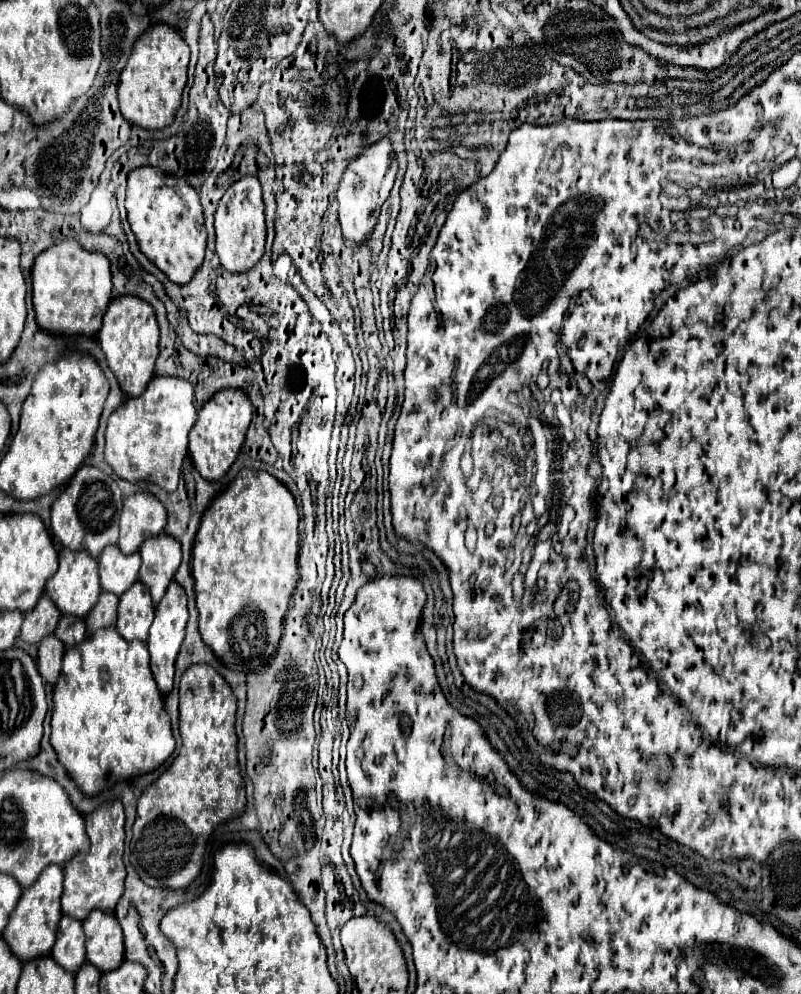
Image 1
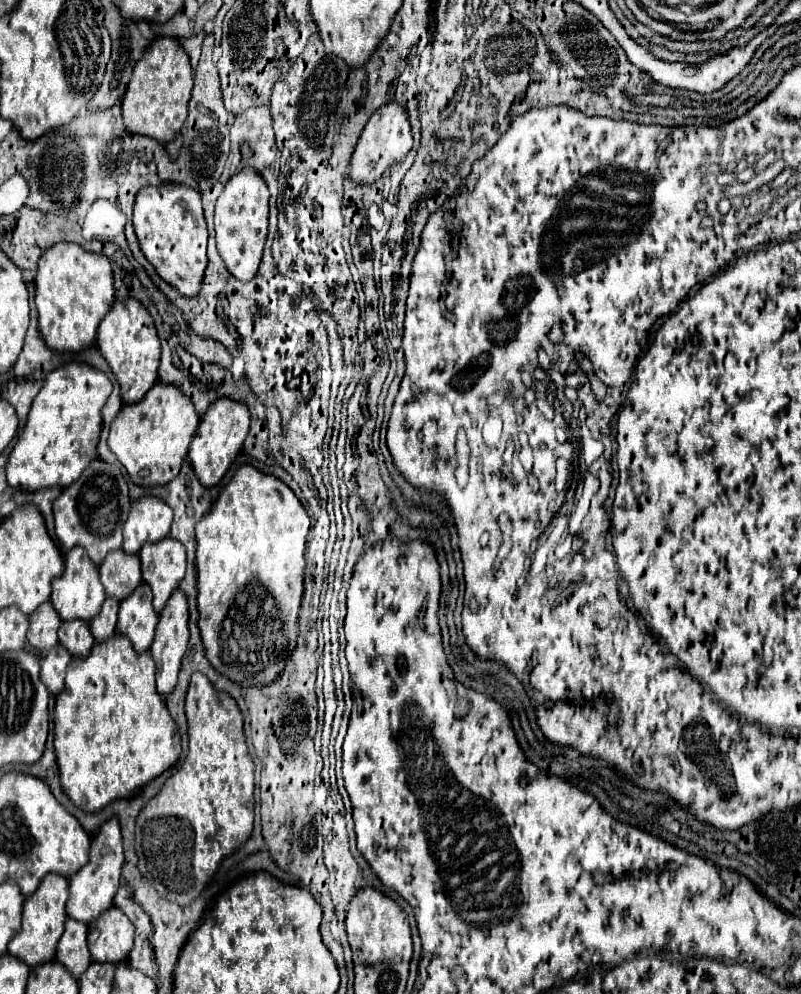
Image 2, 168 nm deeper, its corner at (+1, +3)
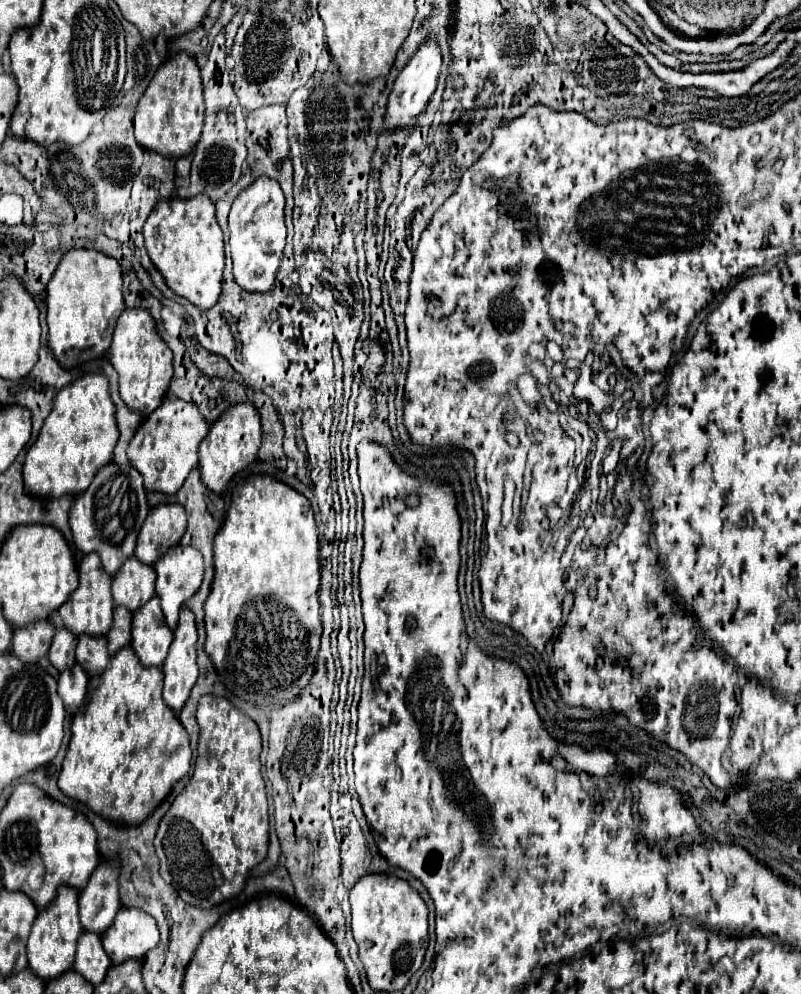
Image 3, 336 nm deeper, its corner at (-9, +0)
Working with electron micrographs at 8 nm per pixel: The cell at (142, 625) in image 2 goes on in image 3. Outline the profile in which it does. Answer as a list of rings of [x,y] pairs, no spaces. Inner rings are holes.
[[[154,596],[132,614],[132,648],[144,666],[162,666],[172,642],[172,630],[164,622],[160,598]]]

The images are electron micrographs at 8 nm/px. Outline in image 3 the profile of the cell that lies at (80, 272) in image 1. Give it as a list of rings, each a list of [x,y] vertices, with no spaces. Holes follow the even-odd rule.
[[[74,248],[66,252],[46,288],[48,304],[48,346],[62,366],[72,368],[96,356],[104,356],[110,348],[114,322],[124,310],[122,268],[102,252]]]

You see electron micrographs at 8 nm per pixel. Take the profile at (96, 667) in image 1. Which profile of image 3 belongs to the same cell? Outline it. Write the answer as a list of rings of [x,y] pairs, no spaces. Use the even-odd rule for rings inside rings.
[[[130,646],[118,650],[106,670],[91,676],[85,704],[72,717],[72,738],[58,778],[60,790],[112,822],[142,822],[190,770],[190,740],[178,714],[164,704],[162,670],[142,666]]]

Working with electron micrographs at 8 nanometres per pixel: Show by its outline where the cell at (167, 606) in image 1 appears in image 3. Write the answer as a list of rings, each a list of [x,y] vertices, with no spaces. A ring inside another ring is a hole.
[[[182,606],[180,622],[174,630],[174,642],[162,664],[164,672],[164,702],[172,710],[180,710],[190,696],[190,690],[198,678],[196,666],[196,618],[188,606]]]

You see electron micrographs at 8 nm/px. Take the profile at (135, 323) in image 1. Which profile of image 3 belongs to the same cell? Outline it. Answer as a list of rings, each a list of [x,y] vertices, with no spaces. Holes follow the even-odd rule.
[[[126,308],[122,312],[110,344],[110,362],[120,376],[120,398],[126,406],[142,416],[152,414],[160,406],[172,378],[172,350],[160,338],[148,310]]]

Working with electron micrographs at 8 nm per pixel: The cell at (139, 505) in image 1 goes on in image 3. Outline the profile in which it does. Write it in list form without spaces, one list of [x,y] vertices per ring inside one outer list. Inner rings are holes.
[[[158,504],[144,520],[134,556],[144,564],[154,564],[170,546],[176,546],[186,530],[186,512],[178,504]]]

